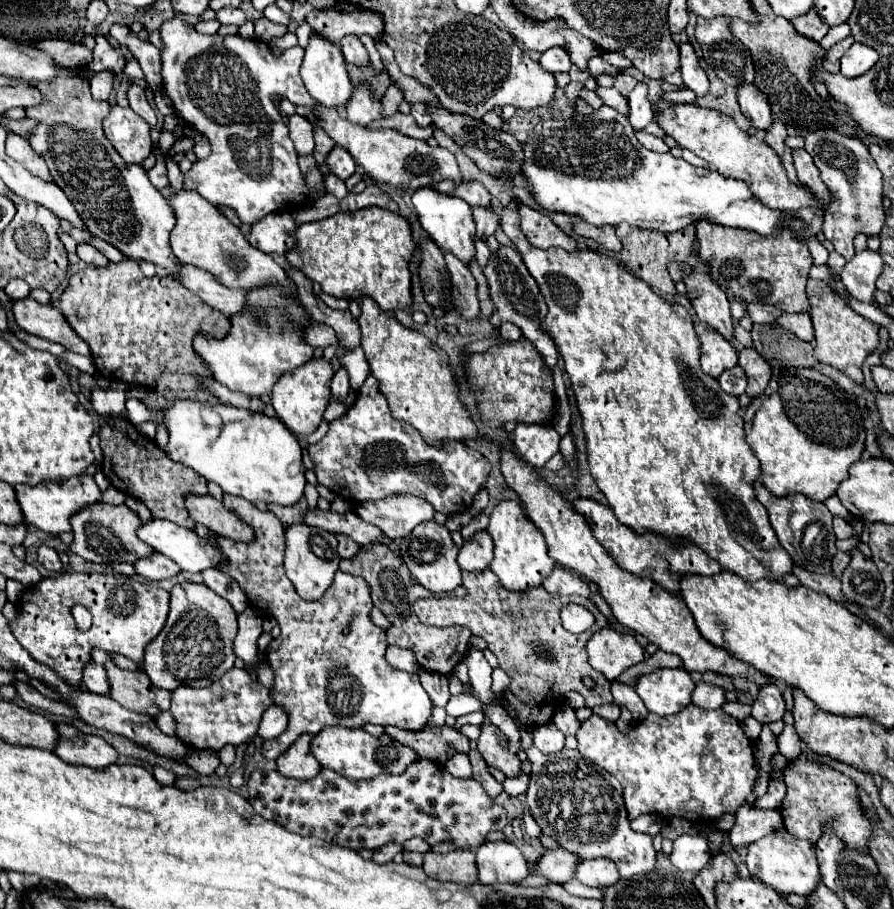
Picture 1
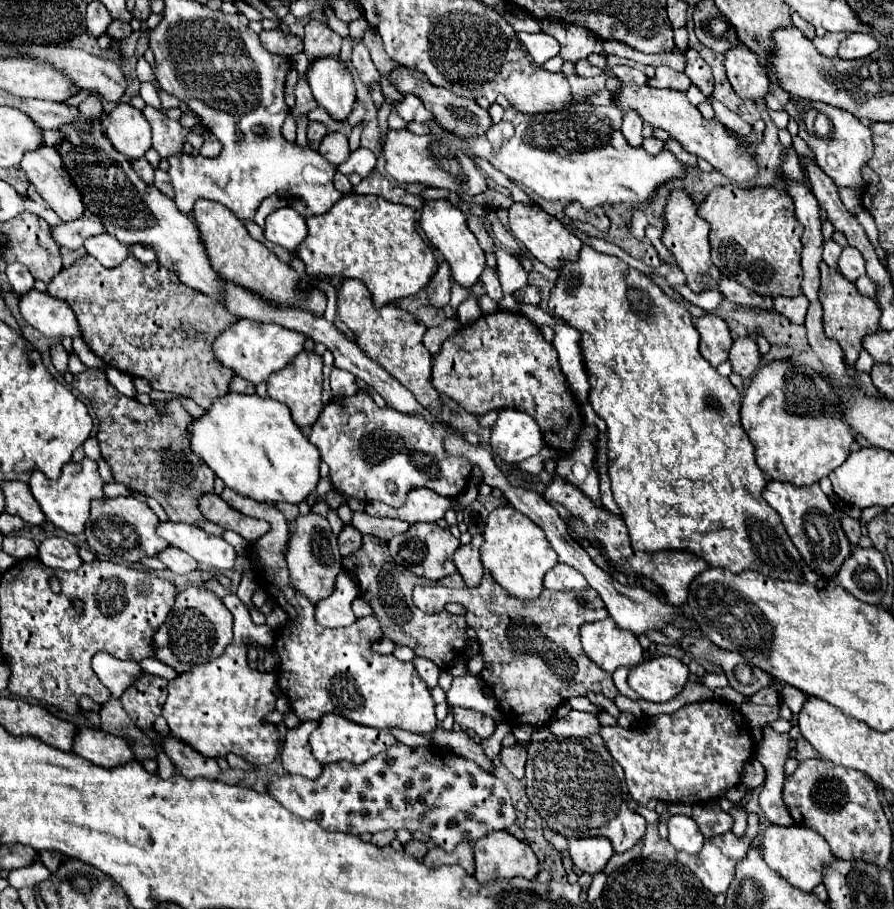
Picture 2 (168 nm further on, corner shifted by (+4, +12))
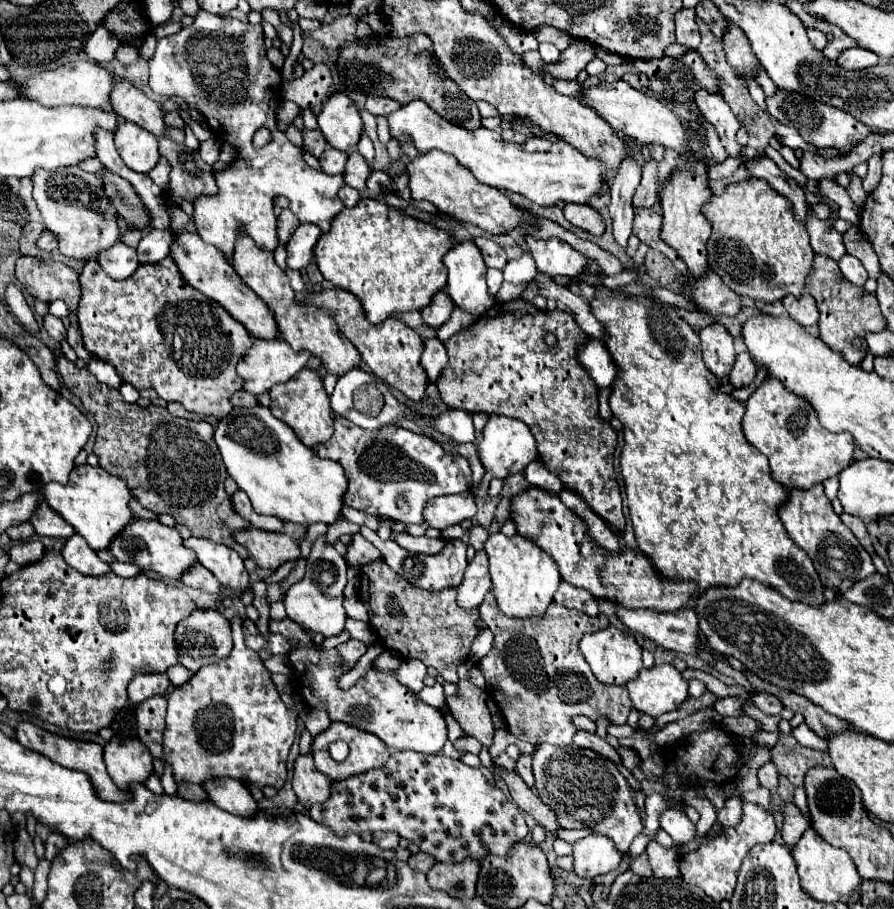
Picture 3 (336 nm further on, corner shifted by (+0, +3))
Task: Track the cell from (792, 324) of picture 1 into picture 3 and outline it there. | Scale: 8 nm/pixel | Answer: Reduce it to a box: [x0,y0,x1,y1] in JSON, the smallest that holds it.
[783,294,819,328]

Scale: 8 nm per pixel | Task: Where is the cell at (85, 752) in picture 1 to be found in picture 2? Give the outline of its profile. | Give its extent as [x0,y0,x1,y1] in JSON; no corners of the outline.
[75,729,135,769]

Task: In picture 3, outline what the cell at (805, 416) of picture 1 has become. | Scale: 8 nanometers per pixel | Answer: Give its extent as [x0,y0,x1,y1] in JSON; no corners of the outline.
[743,376,853,490]

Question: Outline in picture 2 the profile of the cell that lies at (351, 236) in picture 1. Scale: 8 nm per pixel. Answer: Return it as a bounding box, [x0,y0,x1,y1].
[297,195,439,309]

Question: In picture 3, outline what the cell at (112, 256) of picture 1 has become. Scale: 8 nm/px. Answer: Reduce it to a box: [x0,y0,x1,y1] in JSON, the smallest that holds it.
[37,230,57,252]

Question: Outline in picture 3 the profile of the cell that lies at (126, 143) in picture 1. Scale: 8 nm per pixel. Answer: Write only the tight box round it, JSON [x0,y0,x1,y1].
[115,122,159,172]

